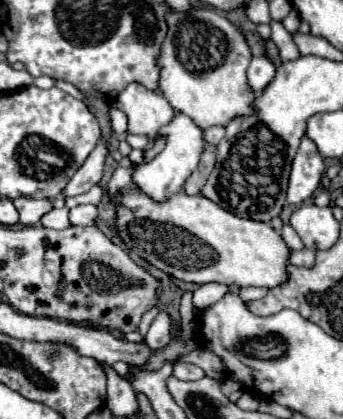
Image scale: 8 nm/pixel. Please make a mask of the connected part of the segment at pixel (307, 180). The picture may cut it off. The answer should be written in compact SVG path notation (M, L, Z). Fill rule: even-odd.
M304 136L300 150L292 162L290 184L288 184L288 202L294 206L300 206L306 198L310 198L316 192L316 188L320 186L324 170L326 166L324 166L322 156L316 150L316 144Z

